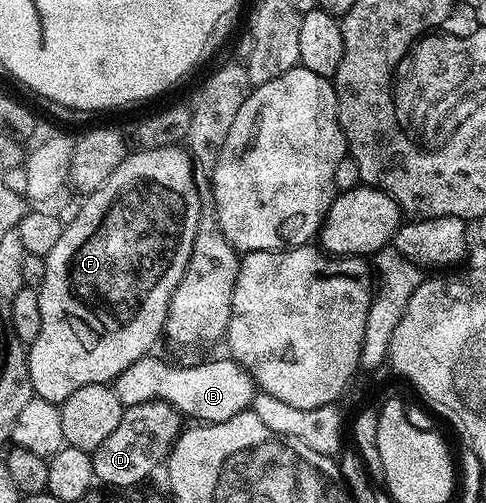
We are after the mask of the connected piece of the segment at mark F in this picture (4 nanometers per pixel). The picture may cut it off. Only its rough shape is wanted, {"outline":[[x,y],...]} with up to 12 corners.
{"outline":[[183,145],[140,148],[45,257],[35,397],[164,334],[200,219]]}

